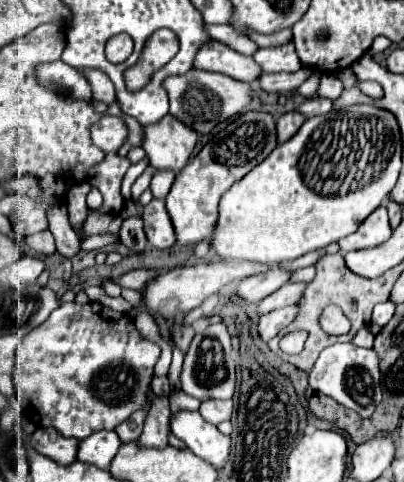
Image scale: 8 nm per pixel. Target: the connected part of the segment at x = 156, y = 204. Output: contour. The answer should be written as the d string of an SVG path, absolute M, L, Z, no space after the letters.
M152 199L150 205L144 207L142 219L144 219L144 231L148 235L148 243L154 249L170 249L176 243L174 227L164 207L164 201Z

